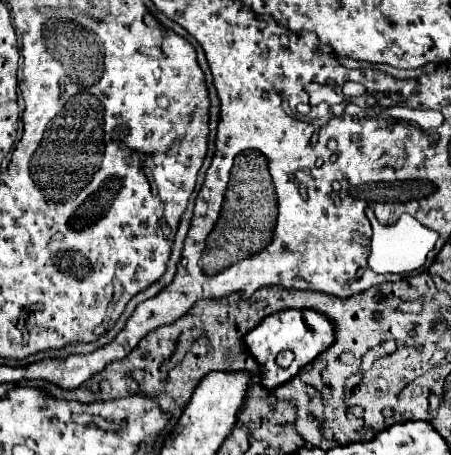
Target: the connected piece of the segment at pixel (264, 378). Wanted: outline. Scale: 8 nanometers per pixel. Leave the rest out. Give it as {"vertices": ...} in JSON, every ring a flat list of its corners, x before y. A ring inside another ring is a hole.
{"vertices":[[285,309,285,311,273,313,273,315,265,317,245,337,245,345,249,345,249,351,253,353,253,357,257,357,257,361,261,361,261,385,267,385,267,389,275,389,277,385,293,379,299,373,299,369,303,369,307,363,311,363,319,353,329,349,333,343,335,343,333,321,327,315,317,313,315,309],[303,317,305,317,307,327,313,329,313,331,305,331],[287,349,295,353,295,359,285,369,285,367,277,365,277,355,281,351,287,351]]}

